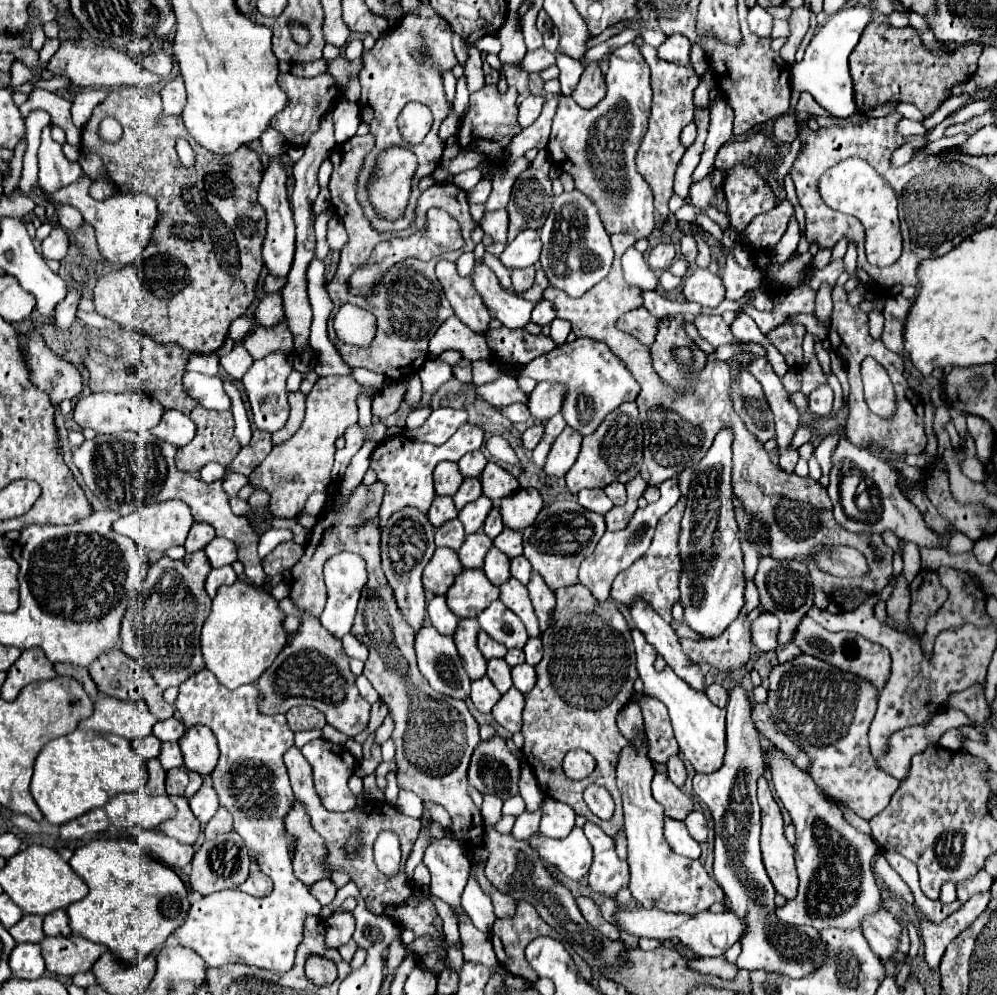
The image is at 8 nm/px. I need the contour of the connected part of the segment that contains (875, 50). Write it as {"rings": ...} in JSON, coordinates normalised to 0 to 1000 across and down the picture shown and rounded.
{"rings":[[[870,26],[862,44],[852,56],[852,68],[858,88],[860,109],[868,115],[886,103],[914,103],[926,115],[934,117],[944,103],[950,98],[952,88],[972,80],[980,70],[980,58],[984,44],[966,44],[954,50],[948,58],[938,58],[926,48],[920,30],[916,28],[892,28],[892,26]]]}

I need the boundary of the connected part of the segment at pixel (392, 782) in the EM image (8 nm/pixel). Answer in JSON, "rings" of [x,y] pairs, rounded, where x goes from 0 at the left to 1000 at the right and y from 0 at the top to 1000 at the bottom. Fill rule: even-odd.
{"rings":[[[388,778],[388,794],[386,794],[386,804],[396,810],[398,808],[398,796],[400,796],[400,790],[398,790],[398,784],[396,784],[396,778]]]}

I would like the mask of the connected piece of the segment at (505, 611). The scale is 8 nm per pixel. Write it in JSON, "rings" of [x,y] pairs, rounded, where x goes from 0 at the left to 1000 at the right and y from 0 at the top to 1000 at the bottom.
{"rings":[[[496,603],[488,613],[478,619],[478,623],[492,641],[507,647],[509,651],[525,651],[531,643],[525,625],[511,611],[507,611],[503,603]]]}

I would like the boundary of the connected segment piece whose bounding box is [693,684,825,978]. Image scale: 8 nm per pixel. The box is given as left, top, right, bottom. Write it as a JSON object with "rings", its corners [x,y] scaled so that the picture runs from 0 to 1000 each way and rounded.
{"rings":[[[735,687],[731,693],[731,708],[729,708],[729,756],[727,766],[723,774],[715,778],[697,778],[695,782],[695,794],[697,798],[711,810],[715,824],[717,824],[717,868],[715,868],[715,880],[725,892],[727,901],[733,907],[733,915],[749,925],[749,939],[743,945],[743,959],[737,965],[739,973],[747,975],[759,975],[765,973],[769,977],[781,977],[789,979],[791,983],[805,983],[811,977],[815,977],[823,969],[823,961],[827,961],[827,953],[823,947],[819,947],[821,937],[813,931],[791,931],[787,927],[781,927],[777,923],[777,892],[767,876],[765,864],[763,864],[763,852],[761,852],[761,836],[763,836],[763,816],[759,808],[759,784],[767,778],[767,754],[763,750],[763,738],[755,728],[753,722],[753,697],[743,689]]]}

